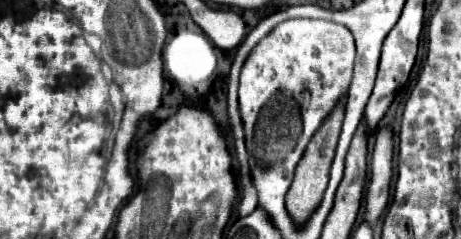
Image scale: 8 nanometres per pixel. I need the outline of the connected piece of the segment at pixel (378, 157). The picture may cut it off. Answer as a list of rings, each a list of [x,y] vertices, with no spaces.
[[[383,126],[377,132],[377,142],[371,158],[371,172],[365,192],[365,220],[377,222],[389,202],[389,186],[393,176],[393,128]]]

